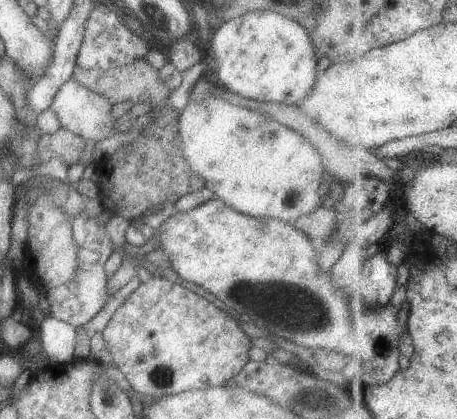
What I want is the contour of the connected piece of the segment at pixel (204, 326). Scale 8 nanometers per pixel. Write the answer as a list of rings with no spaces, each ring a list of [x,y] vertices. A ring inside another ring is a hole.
[[[151,277],[139,283],[111,314],[102,330],[105,346],[111,354],[111,362],[127,378],[138,394],[154,399],[179,394],[189,388],[204,389],[221,386],[233,378],[247,364],[251,339],[239,328],[235,320],[205,298],[183,288],[169,279]]]

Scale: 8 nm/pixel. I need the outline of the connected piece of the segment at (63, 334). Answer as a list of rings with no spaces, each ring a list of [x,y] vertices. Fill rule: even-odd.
[[[46,315],[39,322],[38,338],[48,364],[65,364],[75,358],[75,328],[70,324]]]

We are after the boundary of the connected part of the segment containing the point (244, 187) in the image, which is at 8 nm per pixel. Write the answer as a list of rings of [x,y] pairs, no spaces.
[[[201,96],[197,102],[193,100],[186,104],[178,114],[177,124],[180,148],[191,170],[213,192],[213,198],[221,200],[229,208],[255,218],[289,223],[322,205],[326,187],[321,179],[324,171],[321,156],[303,136],[287,126],[215,96]]]

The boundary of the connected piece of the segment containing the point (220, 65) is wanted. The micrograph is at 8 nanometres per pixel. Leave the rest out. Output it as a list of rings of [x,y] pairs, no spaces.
[[[273,10],[249,11],[228,21],[218,22],[212,26],[209,36],[209,52],[211,52],[211,66],[209,76],[225,90],[257,100],[257,102],[275,102],[294,105],[303,100],[305,94],[311,92],[315,78],[315,58],[313,58],[313,44],[309,38],[306,24],[300,24]]]

